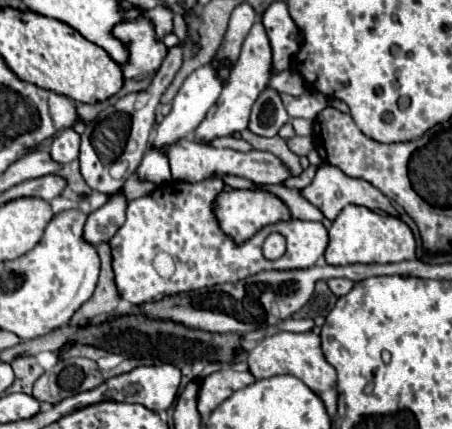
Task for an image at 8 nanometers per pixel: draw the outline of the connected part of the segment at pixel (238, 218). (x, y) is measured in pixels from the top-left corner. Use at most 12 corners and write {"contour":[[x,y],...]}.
{"contour":[[222,190],[214,200],[220,230],[250,240],[268,224],[292,220],[272,192]]}

